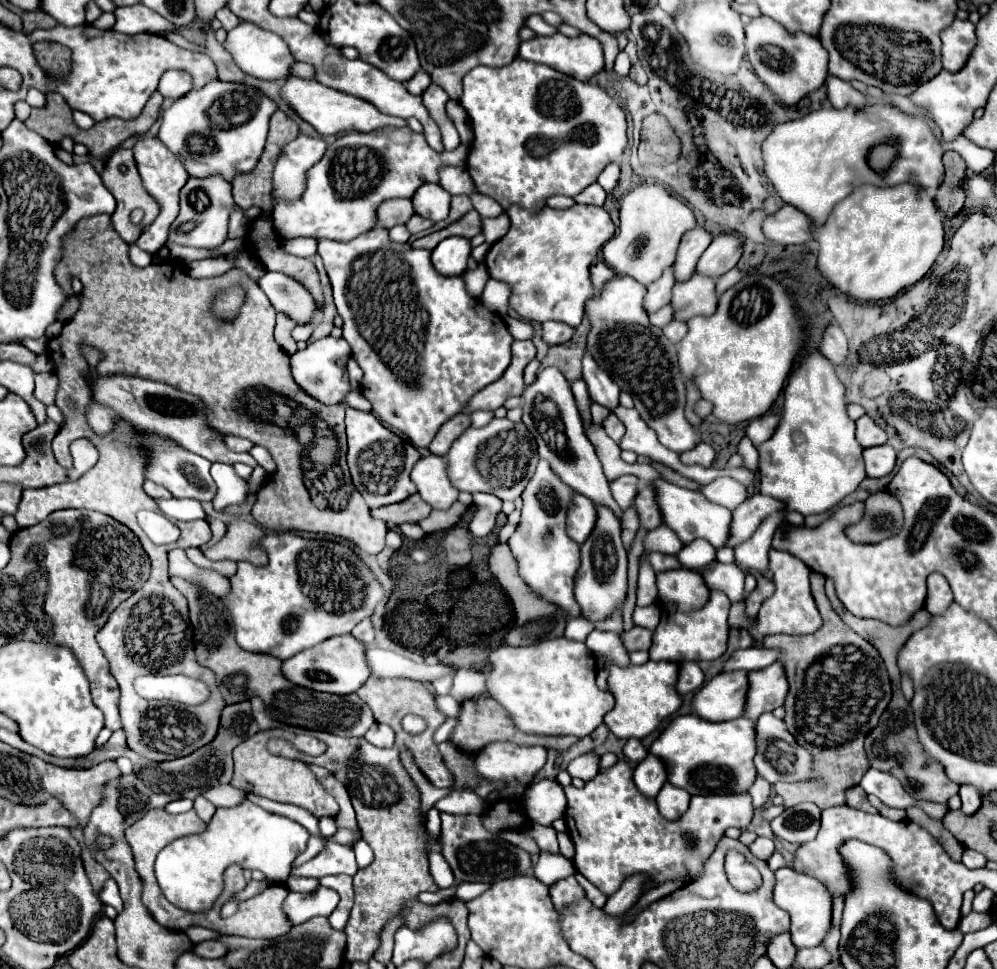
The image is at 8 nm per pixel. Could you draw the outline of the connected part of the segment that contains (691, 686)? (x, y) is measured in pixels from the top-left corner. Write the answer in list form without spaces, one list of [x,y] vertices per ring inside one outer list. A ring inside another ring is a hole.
[[[680,662],[680,674],[678,674],[678,692],[690,694],[696,692],[704,684],[704,674],[696,662]]]

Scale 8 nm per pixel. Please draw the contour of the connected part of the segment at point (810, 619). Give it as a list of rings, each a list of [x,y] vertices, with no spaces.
[[[770,548],[768,570],[772,572],[774,594],[762,602],[756,622],[752,622],[748,628],[748,634],[752,636],[752,640],[762,642],[770,634],[812,634],[816,632],[822,626],[822,618],[810,592],[810,582],[808,582],[810,568],[800,558],[792,556],[790,552]]]

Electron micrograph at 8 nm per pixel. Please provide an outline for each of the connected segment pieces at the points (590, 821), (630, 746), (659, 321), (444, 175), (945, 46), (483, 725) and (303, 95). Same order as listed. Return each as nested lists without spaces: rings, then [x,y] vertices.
[[[618,760],[608,770],[602,770],[594,780],[584,782],[582,788],[574,788],[572,784],[564,788],[568,798],[566,808],[566,826],[570,838],[574,838],[576,856],[574,866],[582,876],[586,876],[600,892],[606,896],[612,896],[626,878],[634,874],[646,874],[650,882],[644,886],[646,890],[656,888],[670,880],[682,880],[684,884],[690,884],[704,872],[706,860],[712,856],[718,840],[724,836],[724,832],[730,826],[746,828],[752,822],[754,806],[750,794],[732,794],[732,796],[692,796],[690,808],[680,816],[680,820],[664,820],[656,808],[656,800],[648,798],[638,792],[634,780],[632,780],[634,768],[626,760]]]
[[[630,738],[624,746],[624,756],[632,762],[640,762],[644,760],[644,756],[648,754],[648,750],[642,746],[642,740],[640,738]]]
[[[666,304],[666,306],[662,306],[658,312],[650,314],[652,324],[656,324],[658,328],[664,328],[664,326],[672,320],[672,316],[674,316],[674,312],[672,312],[672,310],[674,310],[674,308],[672,308],[672,304]]]
[[[444,166],[438,170],[440,184],[448,188],[450,194],[474,194],[476,186],[464,166]]]
[[[954,20],[940,32],[942,38],[942,66],[948,72],[958,72],[976,46],[974,24],[970,20]]]
[[[476,696],[476,698],[470,698],[466,702],[462,702],[462,712],[458,716],[458,726],[454,730],[454,736],[452,736],[452,744],[466,750],[466,752],[478,752],[480,748],[488,746],[488,742],[516,742],[516,744],[542,744],[544,748],[562,748],[568,744],[568,738],[570,736],[540,736],[540,734],[526,734],[522,730],[518,730],[510,718],[510,714],[494,700],[494,698],[488,698],[488,696]]]
[[[290,76],[288,82],[282,88],[282,96],[292,104],[292,108],[306,120],[310,122],[322,136],[330,136],[330,134],[338,134],[338,132],[372,132],[384,126],[406,126],[404,118],[396,118],[396,116],[388,116],[382,114],[374,104],[356,98],[352,94],[328,88],[316,80],[306,80],[306,78],[296,78]]]

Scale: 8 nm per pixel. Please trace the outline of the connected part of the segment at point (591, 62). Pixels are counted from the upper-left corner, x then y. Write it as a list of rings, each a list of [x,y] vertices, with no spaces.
[[[562,34],[556,36],[538,36],[530,42],[520,44],[520,58],[536,62],[536,64],[546,64],[558,72],[570,74],[580,80],[590,80],[594,74],[598,74],[604,68],[604,54],[602,54],[602,44],[596,38],[590,38],[588,34],[578,36],[578,38],[568,38]]]

